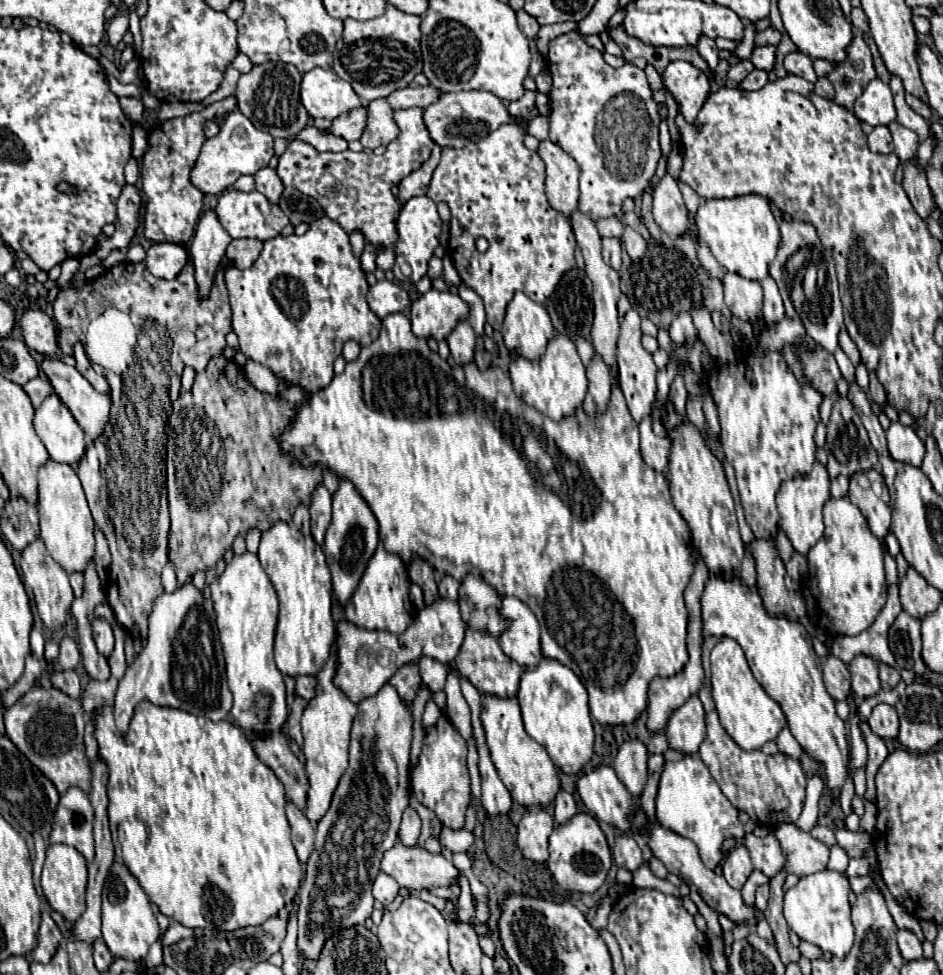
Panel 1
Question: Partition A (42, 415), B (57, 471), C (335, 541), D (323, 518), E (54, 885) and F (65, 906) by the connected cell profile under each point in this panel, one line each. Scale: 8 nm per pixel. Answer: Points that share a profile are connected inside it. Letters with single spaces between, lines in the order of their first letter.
A
B
C
D
E F

